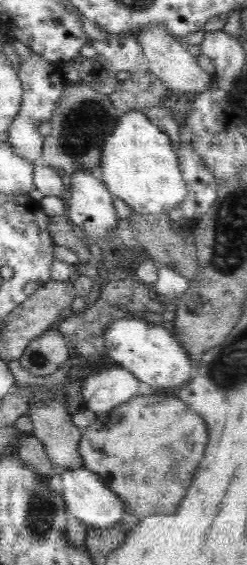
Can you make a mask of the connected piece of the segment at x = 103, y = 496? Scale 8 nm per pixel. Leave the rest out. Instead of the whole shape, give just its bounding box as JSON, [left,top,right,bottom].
[57,468,125,528]

